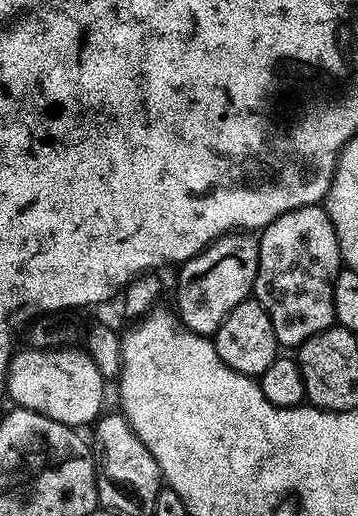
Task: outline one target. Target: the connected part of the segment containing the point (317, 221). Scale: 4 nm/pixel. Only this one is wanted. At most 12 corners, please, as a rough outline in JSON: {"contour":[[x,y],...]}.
{"contour":[[325,206],[261,228],[252,295],[283,348],[335,326]]}

